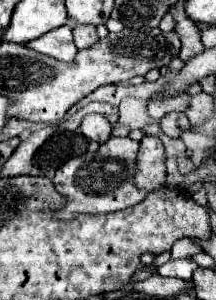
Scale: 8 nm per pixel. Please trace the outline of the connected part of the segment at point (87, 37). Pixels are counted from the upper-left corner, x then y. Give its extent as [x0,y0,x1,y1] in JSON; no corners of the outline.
[73,25,97,49]

